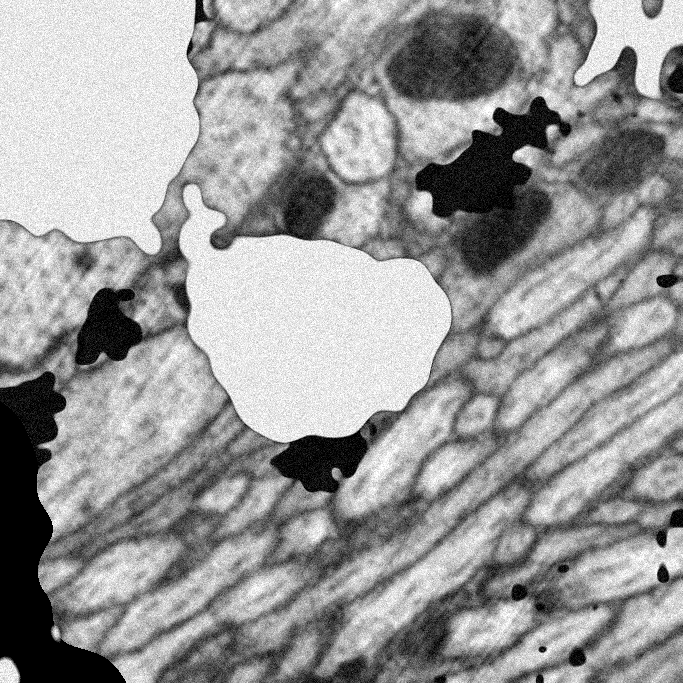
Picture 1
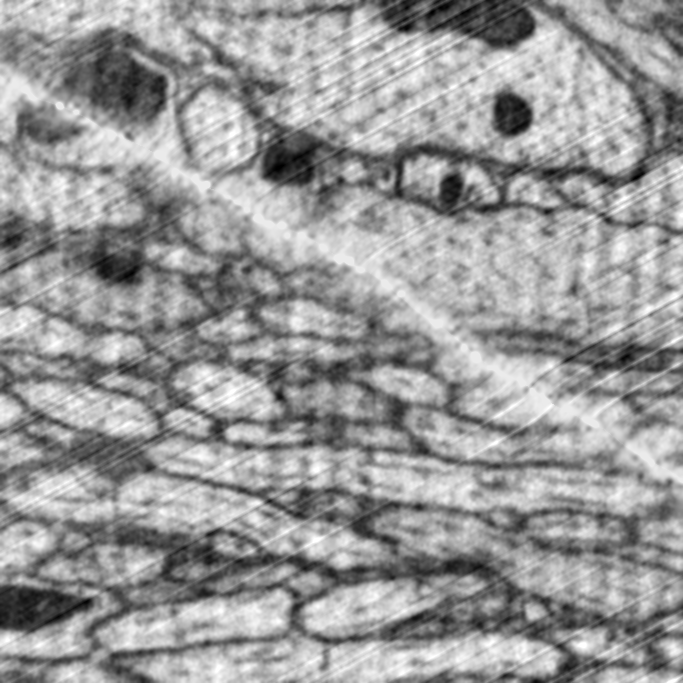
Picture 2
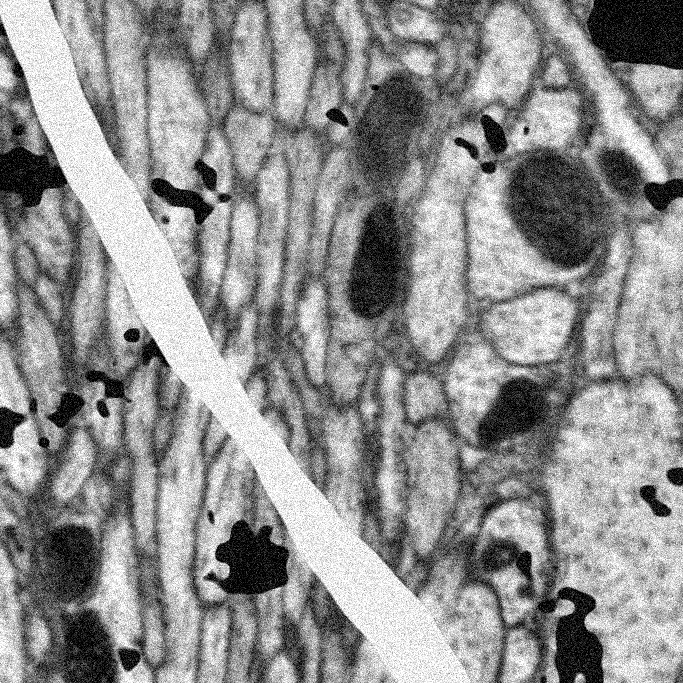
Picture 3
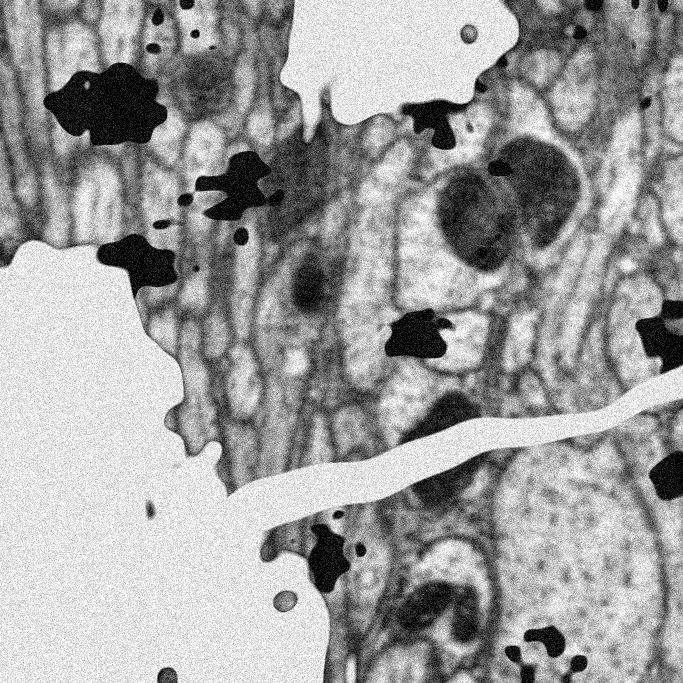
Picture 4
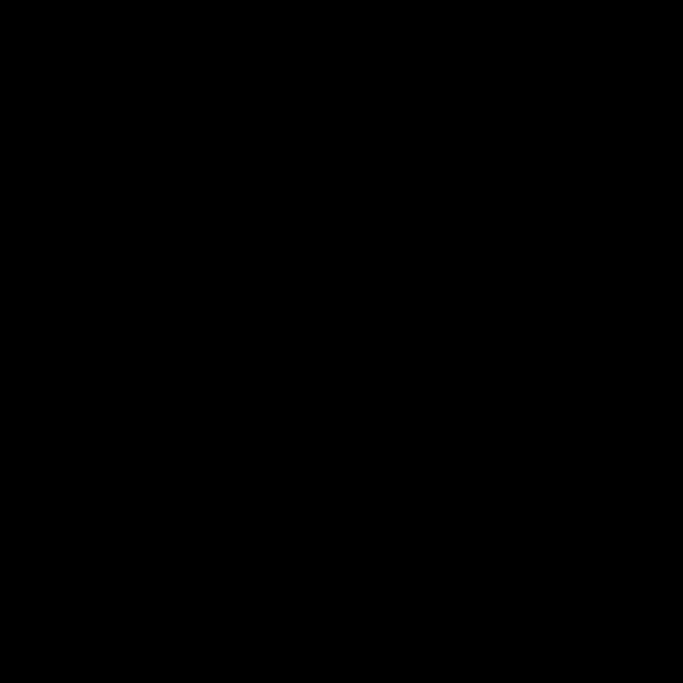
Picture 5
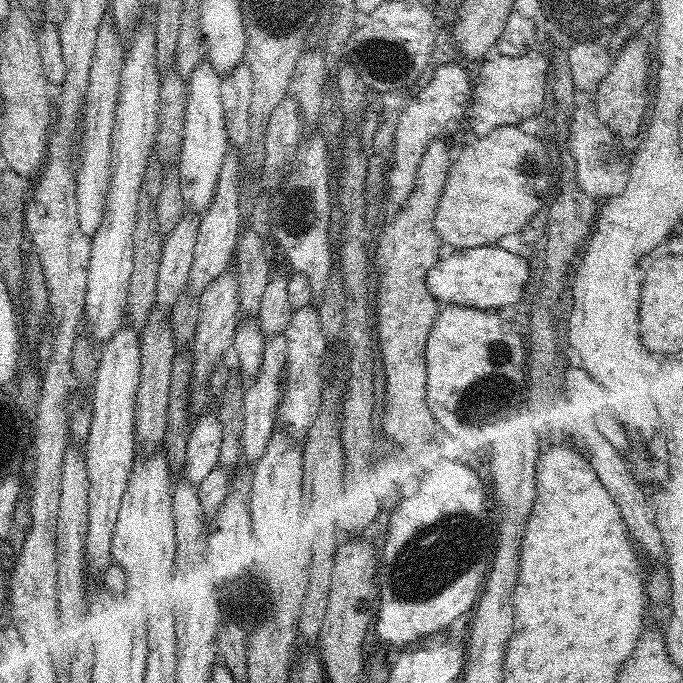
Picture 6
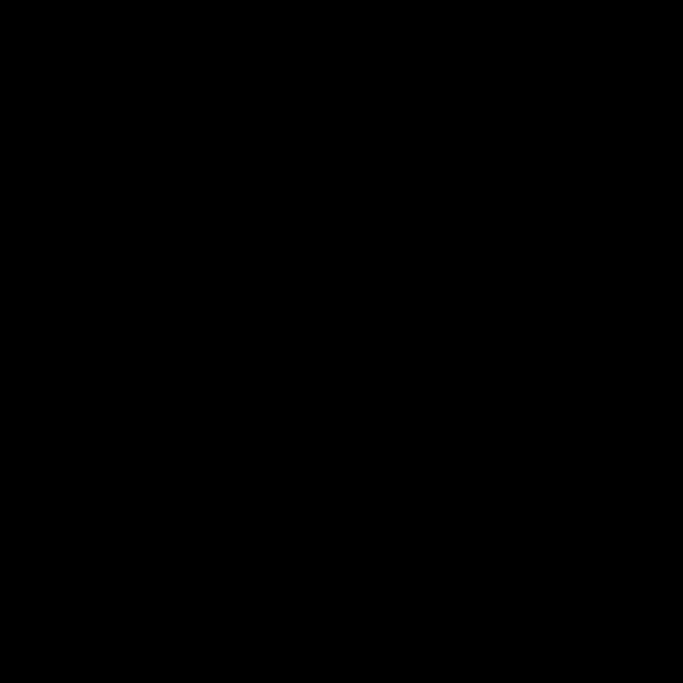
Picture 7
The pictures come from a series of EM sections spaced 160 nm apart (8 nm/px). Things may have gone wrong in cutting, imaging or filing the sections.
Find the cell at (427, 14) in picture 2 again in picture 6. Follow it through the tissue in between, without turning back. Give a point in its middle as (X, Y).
(579, 605)

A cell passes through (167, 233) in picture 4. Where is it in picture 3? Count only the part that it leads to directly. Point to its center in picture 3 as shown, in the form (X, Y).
(250, 133)

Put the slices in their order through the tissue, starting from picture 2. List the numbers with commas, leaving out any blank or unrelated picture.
2, 1, 3, 4, 6

